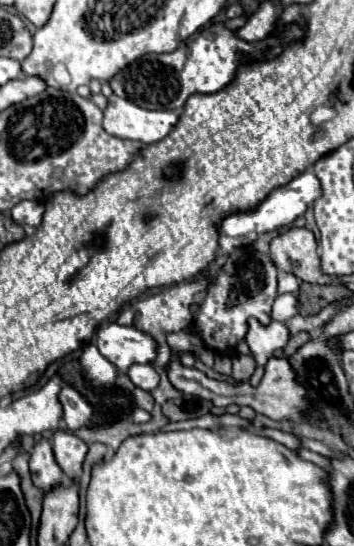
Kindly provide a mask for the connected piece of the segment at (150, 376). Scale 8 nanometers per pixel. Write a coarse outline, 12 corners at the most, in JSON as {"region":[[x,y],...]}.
{"region":[[135,363],[127,375],[145,391],[159,385],[159,373],[151,365]]}

